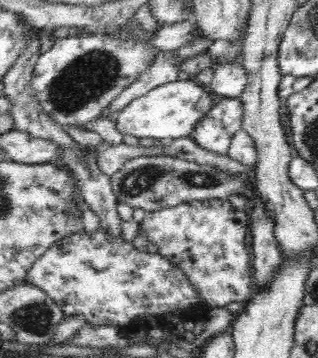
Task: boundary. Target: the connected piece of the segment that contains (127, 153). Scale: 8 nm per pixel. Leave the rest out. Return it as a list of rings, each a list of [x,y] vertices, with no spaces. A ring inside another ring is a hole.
[[[119,143],[110,145],[107,150],[103,150],[96,157],[98,167],[106,176],[114,176],[121,170],[125,163],[136,156],[155,156],[158,155],[158,150],[162,147],[159,145],[142,146],[142,145],[127,145],[126,143]]]

